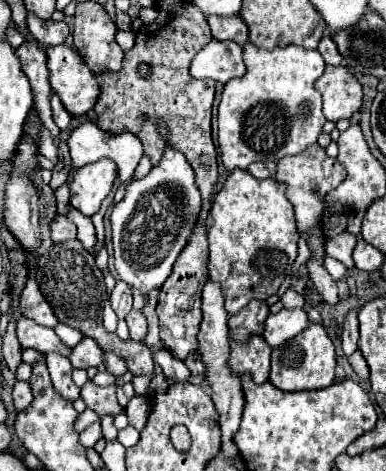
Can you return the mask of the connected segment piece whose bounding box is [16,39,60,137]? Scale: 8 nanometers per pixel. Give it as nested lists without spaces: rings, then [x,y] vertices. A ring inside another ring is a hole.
[[[30,39],[28,43],[24,43],[22,47],[16,49],[16,55],[22,61],[22,71],[28,75],[30,85],[34,87],[34,105],[40,113],[40,121],[52,133],[52,137],[56,137],[56,133],[60,133],[60,129],[56,127],[56,123],[52,119],[52,107],[50,107],[52,89],[50,89],[50,81],[48,81],[46,51],[36,43],[36,39]]]

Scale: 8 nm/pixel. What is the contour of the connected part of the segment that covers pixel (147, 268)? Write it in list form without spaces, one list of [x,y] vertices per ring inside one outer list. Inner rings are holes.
[[[166,147],[158,165],[154,165],[146,177],[126,185],[124,199],[118,201],[112,209],[110,221],[112,221],[112,243],[114,243],[114,267],[118,271],[118,277],[130,287],[140,291],[162,287],[162,283],[172,273],[176,257],[180,257],[184,245],[188,245],[192,229],[196,229],[196,225],[204,217],[202,213],[204,213],[202,197],[196,185],[196,173],[192,173],[192,165],[188,165],[188,159],[180,151],[176,151],[174,147]]]

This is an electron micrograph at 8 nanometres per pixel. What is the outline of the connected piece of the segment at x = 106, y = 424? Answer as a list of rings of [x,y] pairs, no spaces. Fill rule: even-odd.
[[[110,416],[103,417],[100,420],[103,437],[106,440],[115,440],[117,438],[118,430],[114,427],[113,420],[114,418]]]

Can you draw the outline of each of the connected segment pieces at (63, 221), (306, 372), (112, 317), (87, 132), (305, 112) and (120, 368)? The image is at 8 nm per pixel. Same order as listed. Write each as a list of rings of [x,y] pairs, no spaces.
[[[58,215],[50,223],[50,237],[52,237],[52,243],[60,243],[62,239],[76,239],[76,227],[72,221]]]
[[[310,323],[296,339],[290,339],[272,351],[270,383],[282,391],[310,391],[324,389],[334,383],[336,375],[336,351],[326,329],[318,323]]]
[[[109,301],[104,305],[103,325],[109,332],[115,332],[118,324],[118,317],[110,306]]]
[[[82,123],[76,127],[68,139],[72,167],[82,167],[86,163],[94,163],[102,157],[116,161],[120,169],[120,177],[128,181],[142,157],[142,145],[138,137],[132,133],[104,133],[96,123]]]
[[[244,45],[244,65],[246,75],[232,79],[224,85],[222,99],[218,105],[218,145],[222,151],[222,161],[228,171],[248,169],[256,161],[278,161],[286,155],[296,155],[318,141],[326,117],[322,113],[322,97],[314,89],[314,81],[324,73],[324,59],[318,49],[300,49],[296,45],[260,49],[256,45]]]
[[[106,353],[106,369],[108,369],[108,373],[116,375],[118,379],[122,379],[128,373],[128,367],[124,365],[124,361],[114,353]]]

